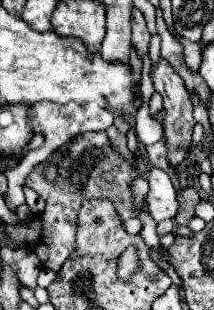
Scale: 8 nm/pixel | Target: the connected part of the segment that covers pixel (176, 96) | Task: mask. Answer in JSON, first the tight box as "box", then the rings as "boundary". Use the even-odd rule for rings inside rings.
{"box":[152,57,194,167],"boundary":[[[160,57],[160,61],[156,65],[152,65],[152,81],[154,81],[154,89],[162,95],[164,99],[164,121],[162,121],[162,127],[164,127],[164,143],[166,143],[166,149],[168,149],[168,165],[176,167],[188,153],[188,147],[190,147],[190,137],[192,137],[192,129],[194,129],[194,119],[192,119],[192,103],[190,103],[190,97],[188,97],[188,91],[186,91],[186,85],[184,81],[180,79],[180,75],[176,75],[174,67]]]}

